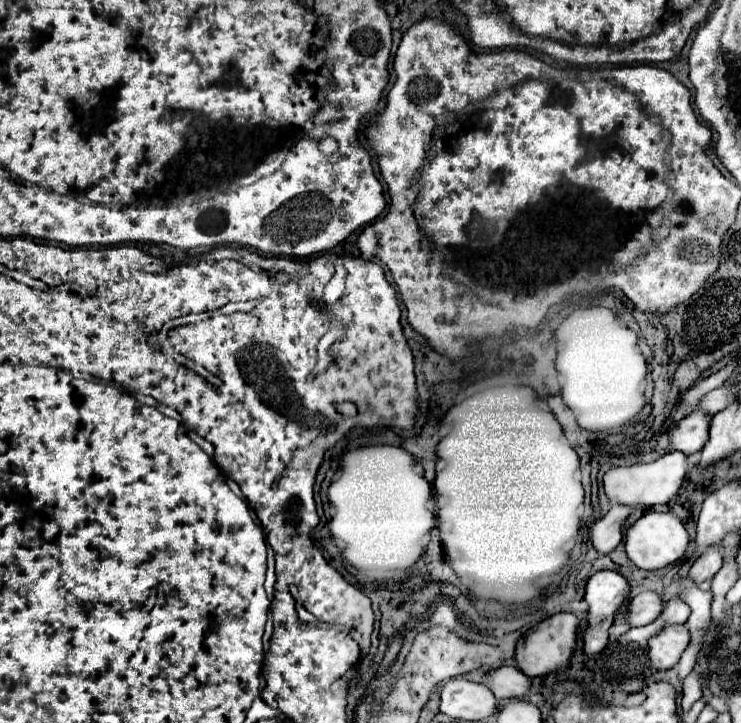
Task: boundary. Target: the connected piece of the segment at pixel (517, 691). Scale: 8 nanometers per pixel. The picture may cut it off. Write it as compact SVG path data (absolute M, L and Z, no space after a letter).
M500 667L488 673L488 681L484 685L490 687L498 699L520 699L532 689L532 679L516 667Z

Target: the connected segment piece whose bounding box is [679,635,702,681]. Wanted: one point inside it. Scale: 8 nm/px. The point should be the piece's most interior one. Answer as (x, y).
(689, 657)

